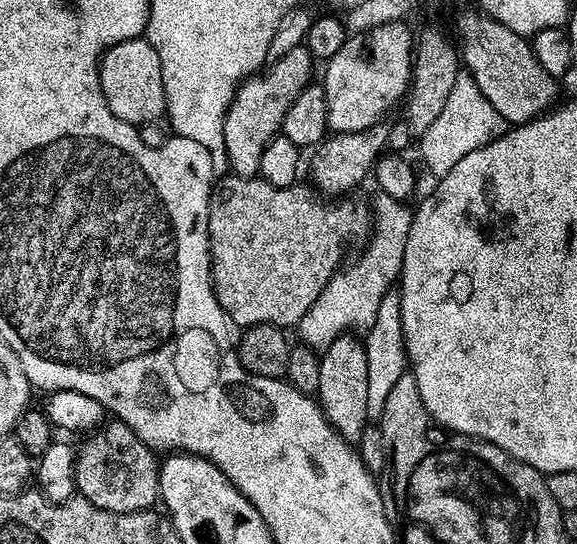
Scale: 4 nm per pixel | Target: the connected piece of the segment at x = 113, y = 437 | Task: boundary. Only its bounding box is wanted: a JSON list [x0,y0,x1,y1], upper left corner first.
[76,419,159,513]

